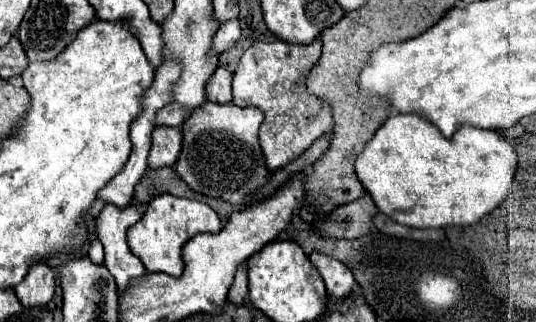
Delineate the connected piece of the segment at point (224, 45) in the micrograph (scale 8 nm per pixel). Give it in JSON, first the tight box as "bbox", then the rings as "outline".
{"bbox":[211,20,241,54],"outline":[[[231,20],[223,26],[219,26],[219,30],[215,32],[215,38],[213,38],[213,48],[211,48],[211,54],[221,54],[223,50],[231,48],[241,36],[241,28],[239,28],[239,20]]]}

